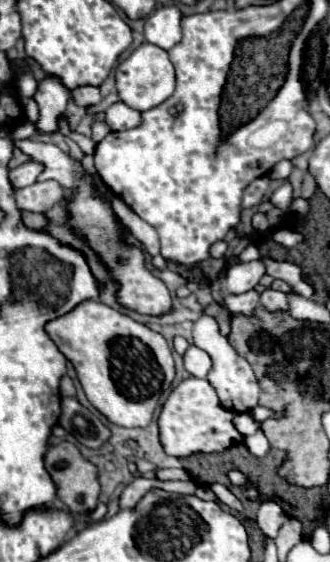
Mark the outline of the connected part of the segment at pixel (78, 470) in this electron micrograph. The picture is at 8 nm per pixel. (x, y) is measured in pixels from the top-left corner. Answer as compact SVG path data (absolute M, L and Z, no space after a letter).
M64 441L60 445L50 445L44 455L44 463L46 463L50 477L58 485L58 497L70 507L70 511L86 515L96 507L98 493L100 493L100 485L96 479L96 467L88 459L84 459L72 443Z

